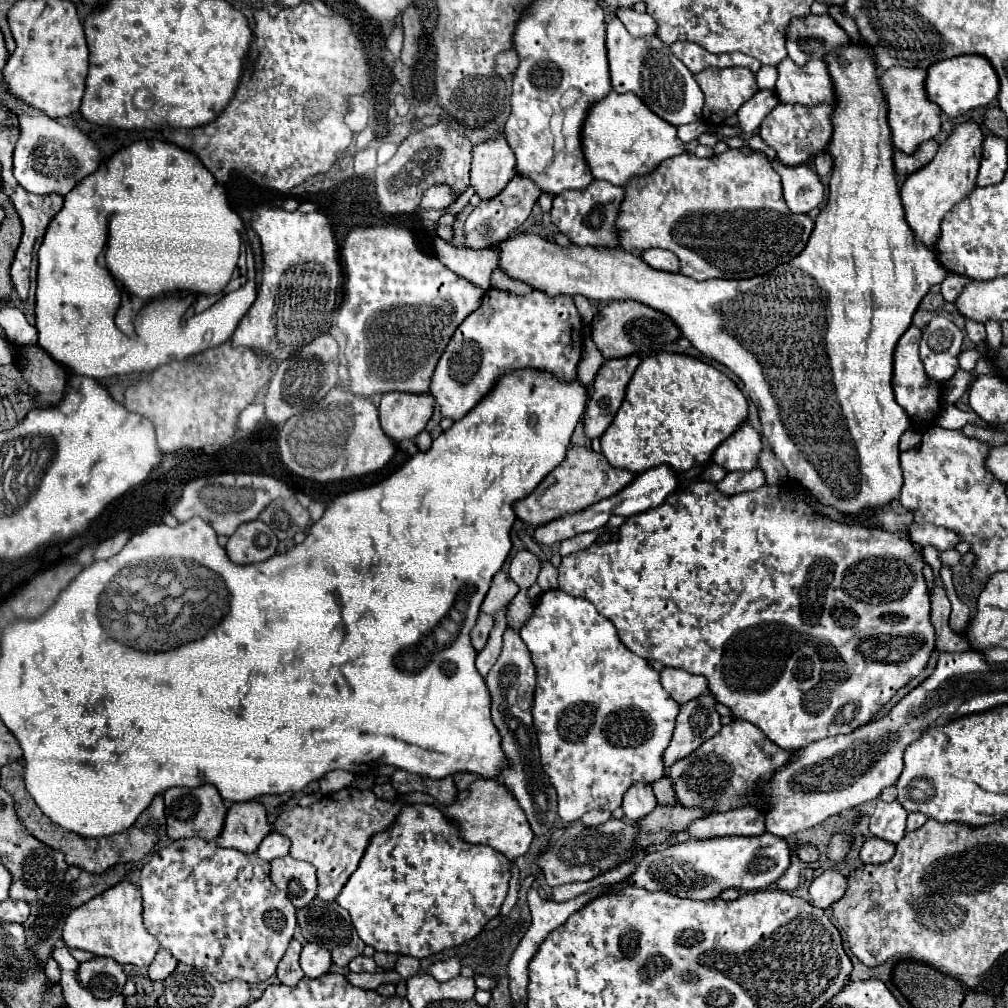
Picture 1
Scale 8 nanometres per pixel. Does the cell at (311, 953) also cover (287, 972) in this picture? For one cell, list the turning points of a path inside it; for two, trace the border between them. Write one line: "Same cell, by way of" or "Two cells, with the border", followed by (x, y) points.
Two cells, with the border (303, 947), (300, 953), (299, 962), (302, 971), (304, 971), (305, 976)

